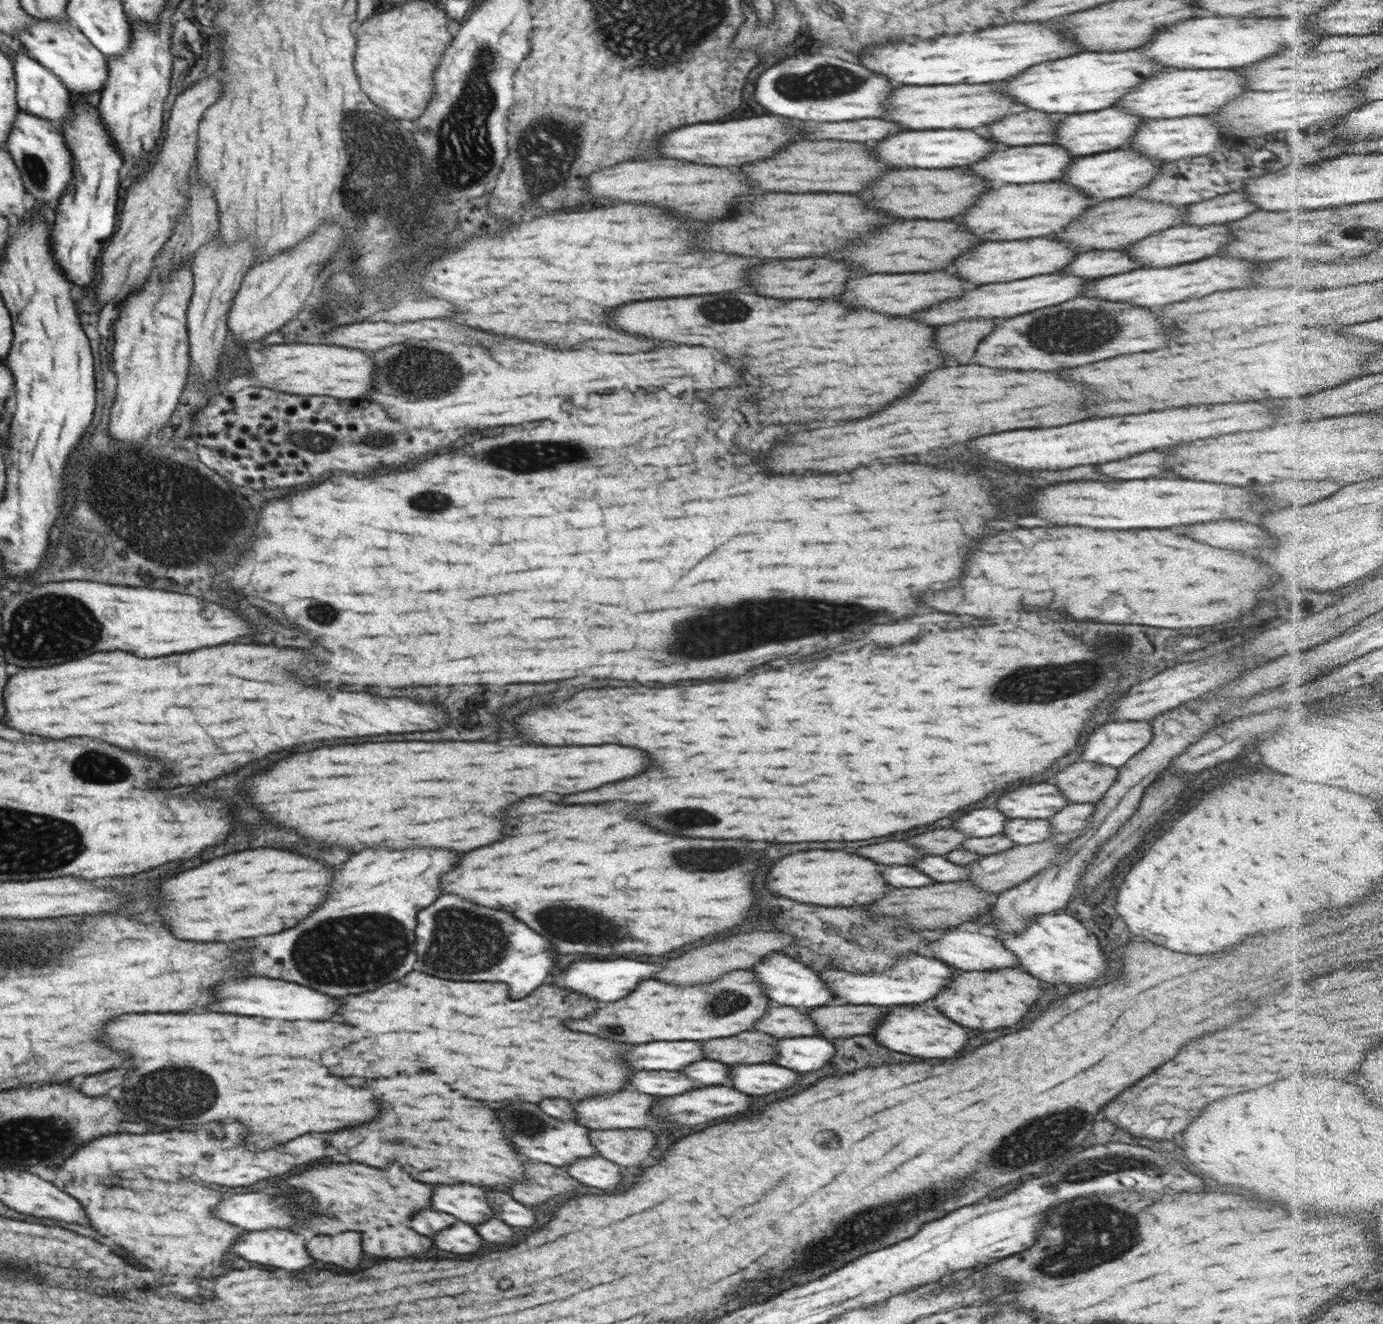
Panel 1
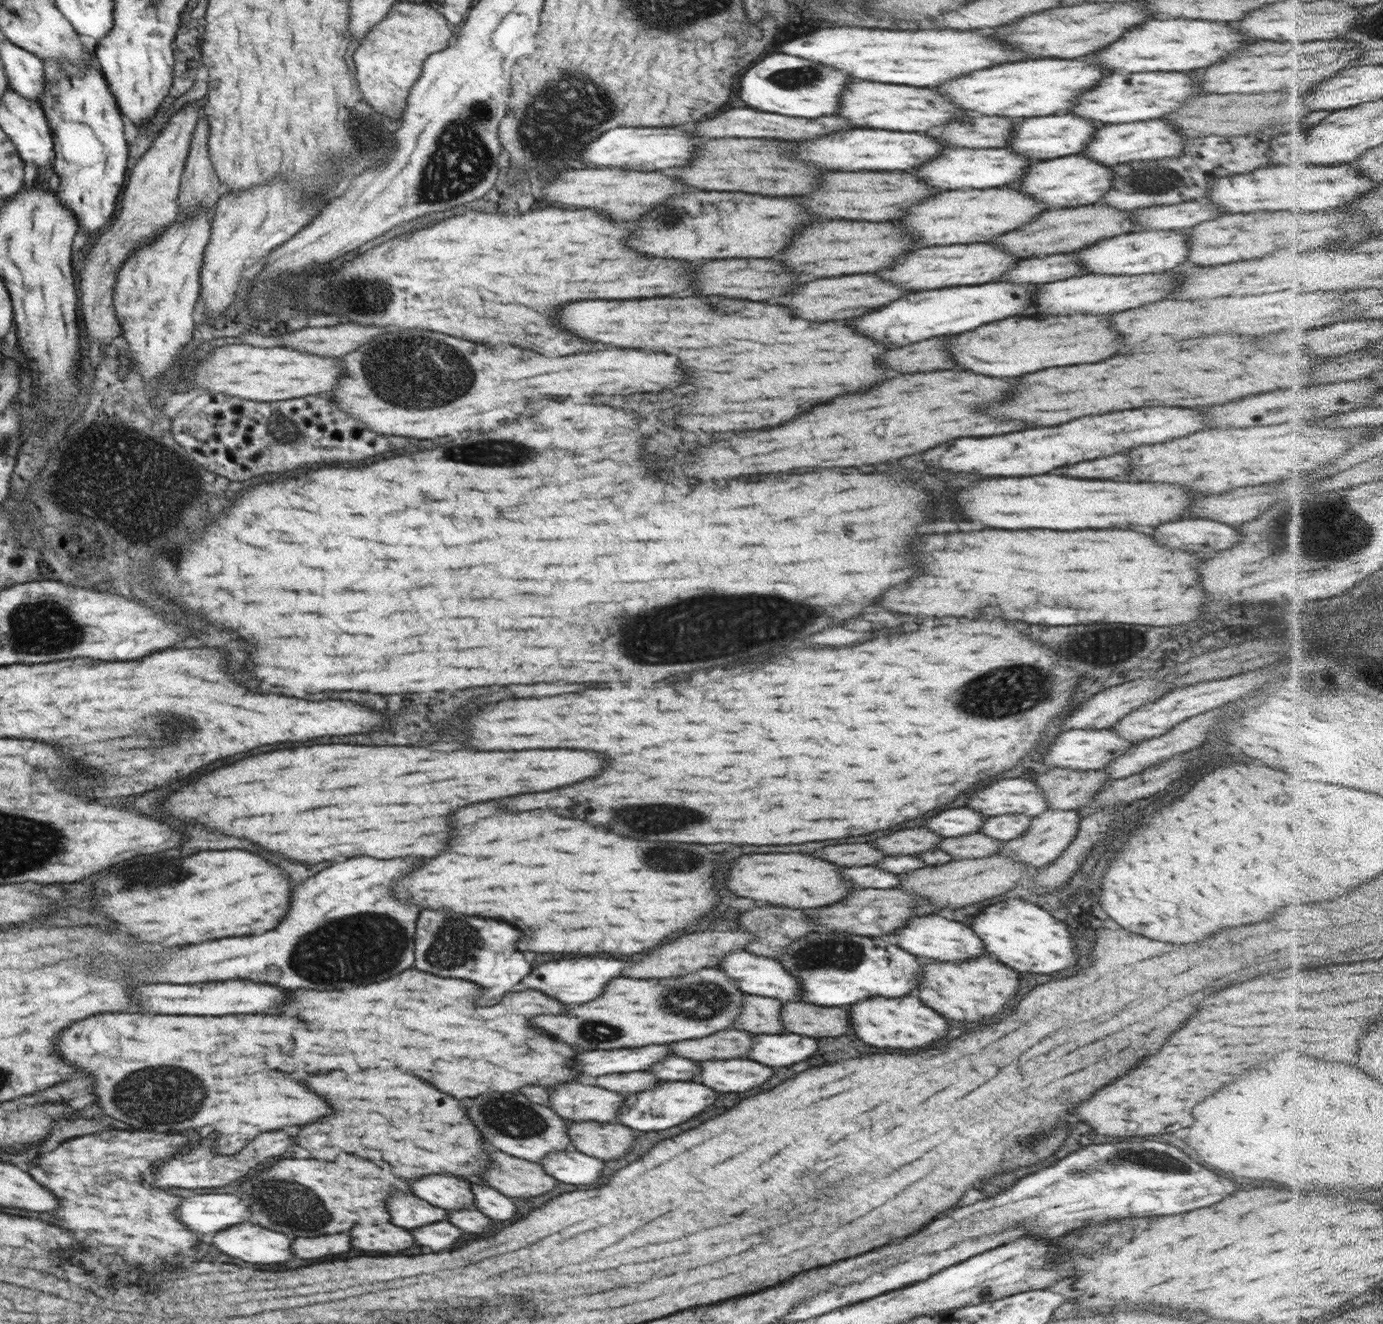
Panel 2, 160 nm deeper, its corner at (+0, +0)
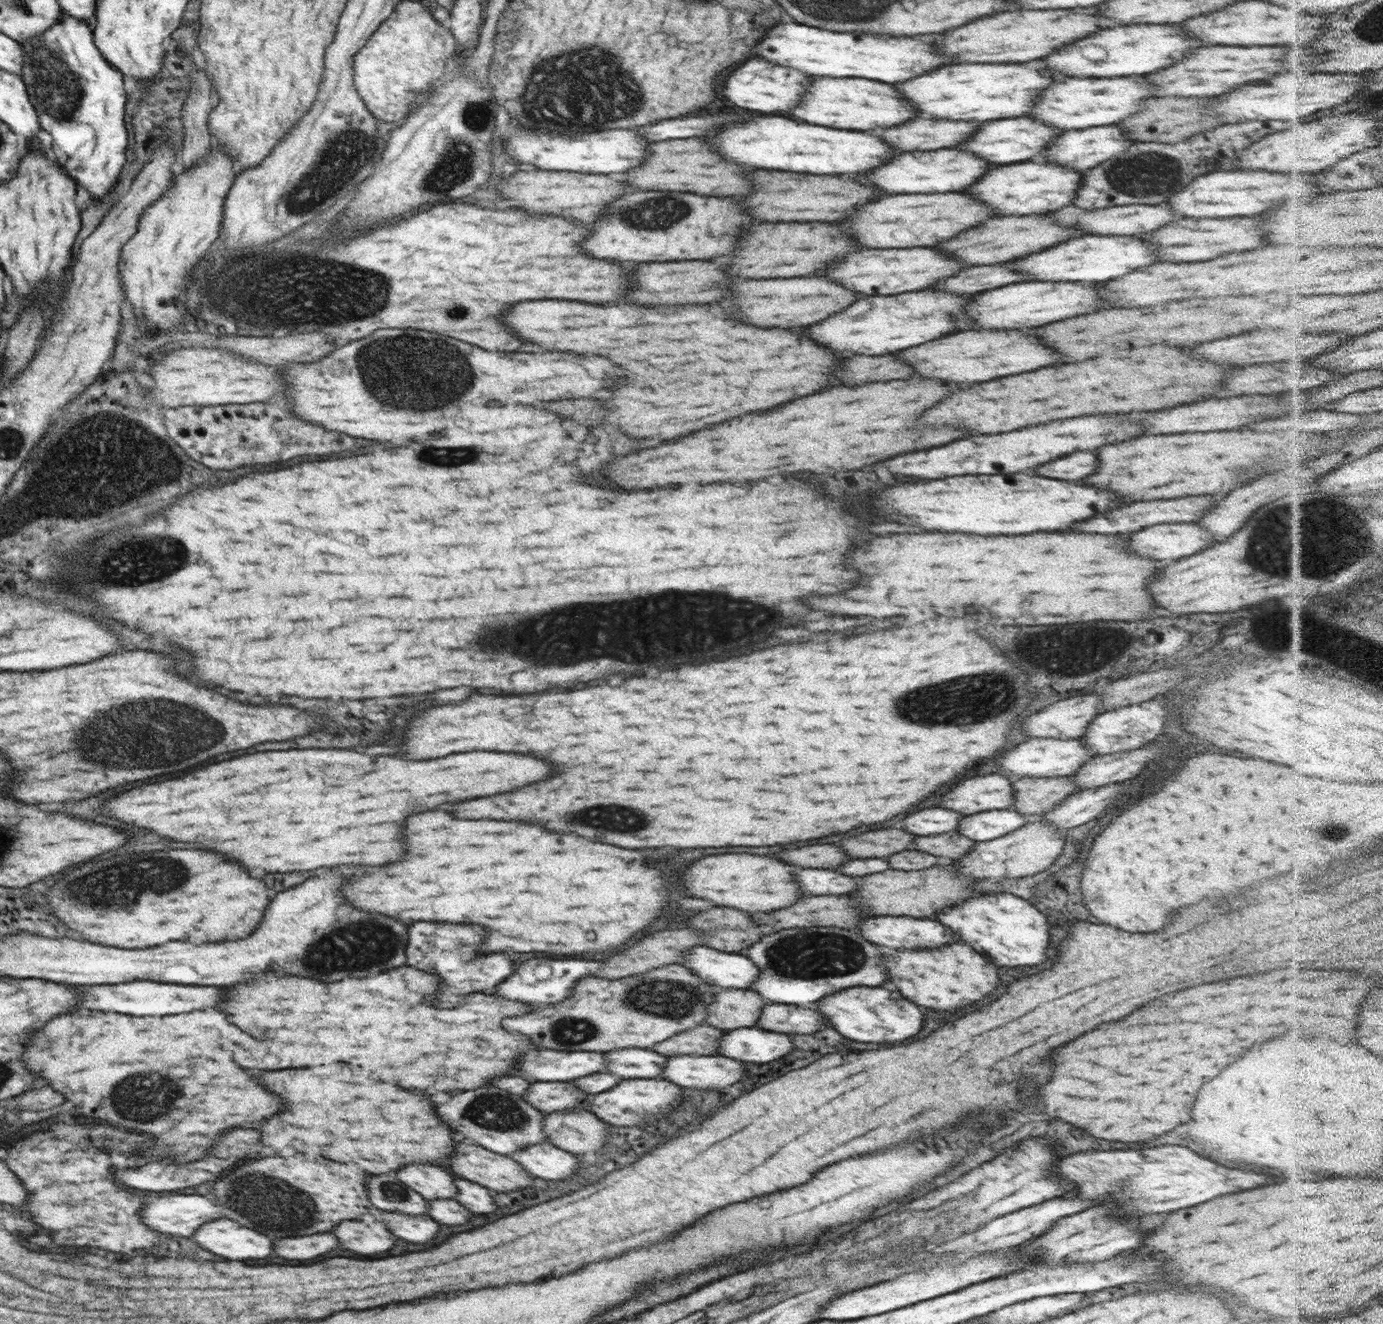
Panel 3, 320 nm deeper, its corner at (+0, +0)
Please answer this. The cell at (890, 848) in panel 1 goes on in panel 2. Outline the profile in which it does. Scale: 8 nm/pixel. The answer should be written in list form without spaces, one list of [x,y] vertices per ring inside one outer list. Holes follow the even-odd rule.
[[[838,844],[838,846],[826,846],[818,852],[812,852],[818,858],[840,864],[840,866],[868,866],[876,864],[876,860],[884,858],[882,852],[872,848],[870,844]]]

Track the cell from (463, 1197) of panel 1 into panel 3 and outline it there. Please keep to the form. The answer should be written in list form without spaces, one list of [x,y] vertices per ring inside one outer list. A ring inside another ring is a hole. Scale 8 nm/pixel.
[[[408,1164],[396,1174],[400,1182],[416,1190],[426,1200],[454,1199],[458,1189],[448,1172],[430,1164]]]

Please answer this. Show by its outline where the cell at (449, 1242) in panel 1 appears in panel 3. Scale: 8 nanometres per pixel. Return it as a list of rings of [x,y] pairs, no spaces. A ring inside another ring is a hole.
[[[380,1212],[380,1216],[386,1228],[406,1242],[416,1242],[416,1244],[432,1242],[436,1238],[436,1232],[440,1230],[440,1224],[436,1224],[428,1214],[420,1218],[396,1212]]]

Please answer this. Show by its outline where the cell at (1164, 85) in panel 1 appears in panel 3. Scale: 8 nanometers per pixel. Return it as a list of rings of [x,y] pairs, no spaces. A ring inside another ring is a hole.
[[[1140,76],[1128,78],[1066,78],[1048,86],[1034,108],[1030,109],[1028,116],[1040,120],[1046,126],[1053,126],[1060,130],[1082,130],[1090,126],[1115,125],[1118,121],[1128,118],[1140,110],[1140,102],[1150,98],[1152,86],[1144,82]]]

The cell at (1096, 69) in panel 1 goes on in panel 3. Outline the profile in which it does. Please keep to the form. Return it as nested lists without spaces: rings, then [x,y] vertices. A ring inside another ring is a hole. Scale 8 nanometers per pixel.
[[[958,64],[942,66],[940,72],[932,70],[908,82],[896,82],[894,86],[898,86],[898,92],[922,114],[930,114],[932,118],[984,122],[1024,116],[1026,110],[1034,106],[1036,96],[1046,86],[1054,84],[1054,80],[1056,78],[1048,70],[1028,68],[1028,64]]]

